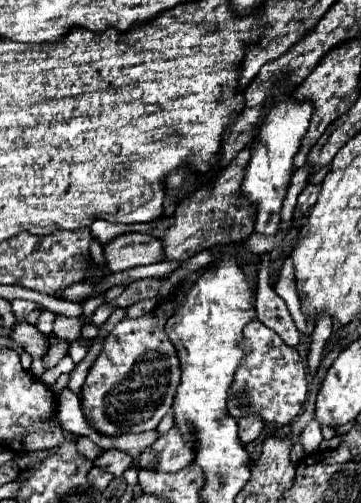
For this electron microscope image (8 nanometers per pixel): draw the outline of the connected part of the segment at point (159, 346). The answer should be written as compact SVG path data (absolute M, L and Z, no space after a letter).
M168 300L162 308L154 308L140 318L124 318L108 334L104 350L90 368L80 392L82 412L98 432L106 436L146 432L156 428L172 408L180 384L180 360L164 330L164 322L168 314L174 314L174 306L176 304Z

